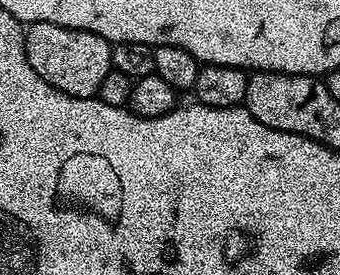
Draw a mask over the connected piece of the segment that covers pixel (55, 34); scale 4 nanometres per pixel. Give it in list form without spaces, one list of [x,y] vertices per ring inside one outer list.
[[[35,23],[25,31],[25,52],[31,69],[47,85],[80,99],[94,98],[99,85],[103,85],[103,77],[113,70],[113,49],[103,37],[50,23]]]

